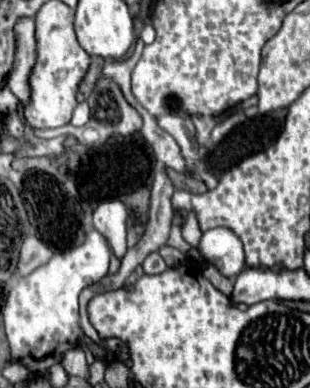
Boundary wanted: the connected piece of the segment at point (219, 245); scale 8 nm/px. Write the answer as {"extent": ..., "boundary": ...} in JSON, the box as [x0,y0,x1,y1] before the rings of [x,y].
{"extent":[198,228,244,276],"boundary":[[[210,228],[202,234],[198,250],[224,276],[238,276],[244,270],[244,250],[240,238],[228,228]]]}

